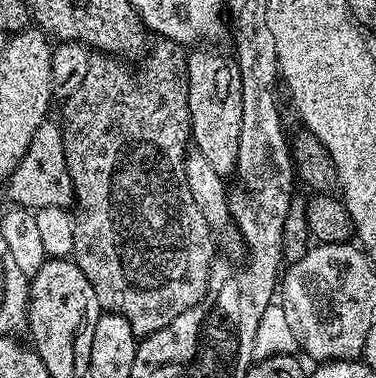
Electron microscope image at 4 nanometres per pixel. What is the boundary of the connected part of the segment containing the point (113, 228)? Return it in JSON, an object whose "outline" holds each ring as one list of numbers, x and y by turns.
{"outline":[[171,40,157,41,157,46,153,45,151,49,147,51,144,63,135,70,132,64,129,64,125,59,119,56,113,56,110,54,102,54,99,52,93,53,90,60,90,72,86,72,86,80,82,80,80,85,69,98,63,99,62,105,64,105,64,118,62,117,62,129,64,132,64,151,66,152,66,162,68,164,68,171,70,172,70,180,72,181,72,192,74,195,74,206,76,219,76,227,74,228,74,248,72,249,71,257,74,259,77,268,82,271,86,276,86,280,90,280,90,284,94,288,94,296,98,296,98,304,101,311,109,314,117,314,118,316,126,316,126,320,130,320,130,328,134,328,134,332,138,336,147,336,158,332,162,328,166,328,166,324,170,324,170,320,174,320,178,316,182,316,182,312,186,312,190,308,194,308,194,304,198,304,204,299,204,294,210,288,210,282,208,277,214,274,214,266,212,270,212,257,216,254,216,246,212,243,214,238,214,231,208,226,205,217,199,210,197,204,194,202,194,198,191,195,190,188,187,186,187,176,184,174,184,162,185,155,190,150,190,139,192,137,192,125,190,124,190,92,188,91,188,56,189,51,185,49,179,42]]}

